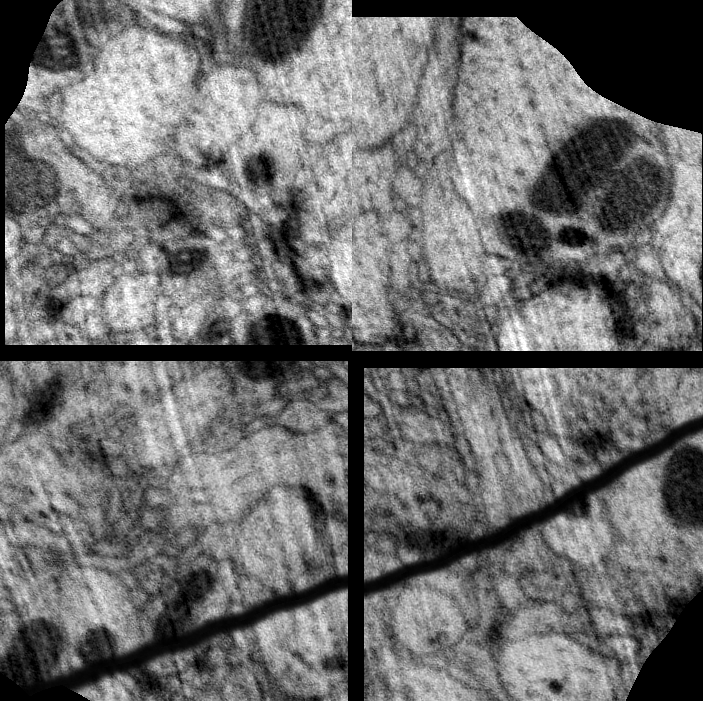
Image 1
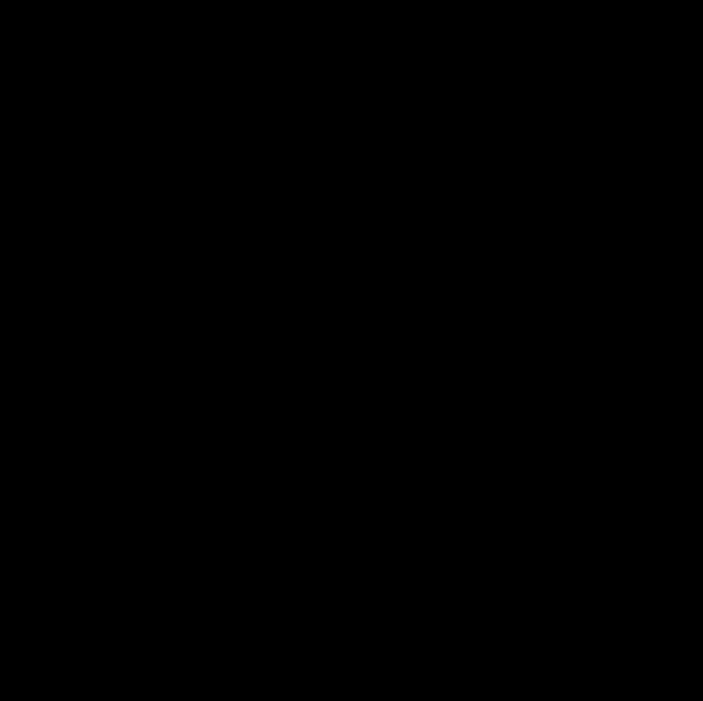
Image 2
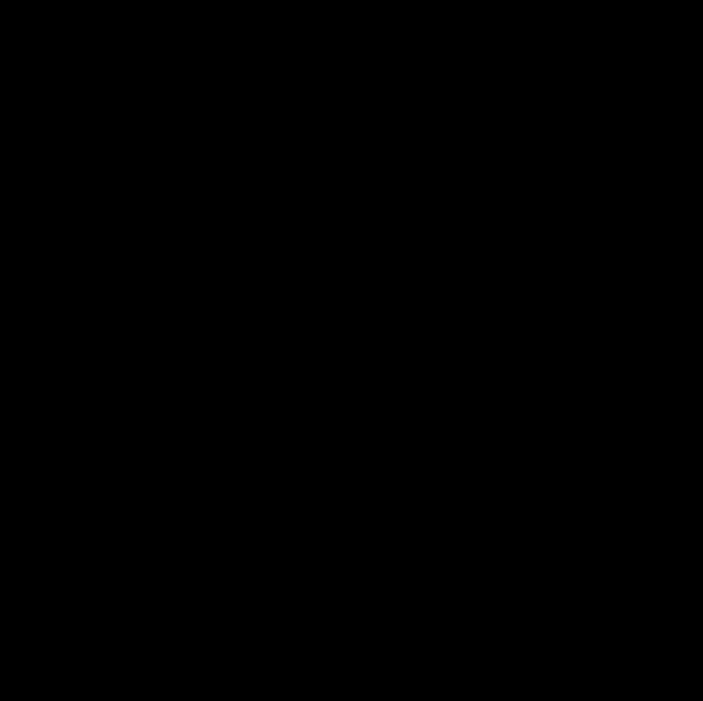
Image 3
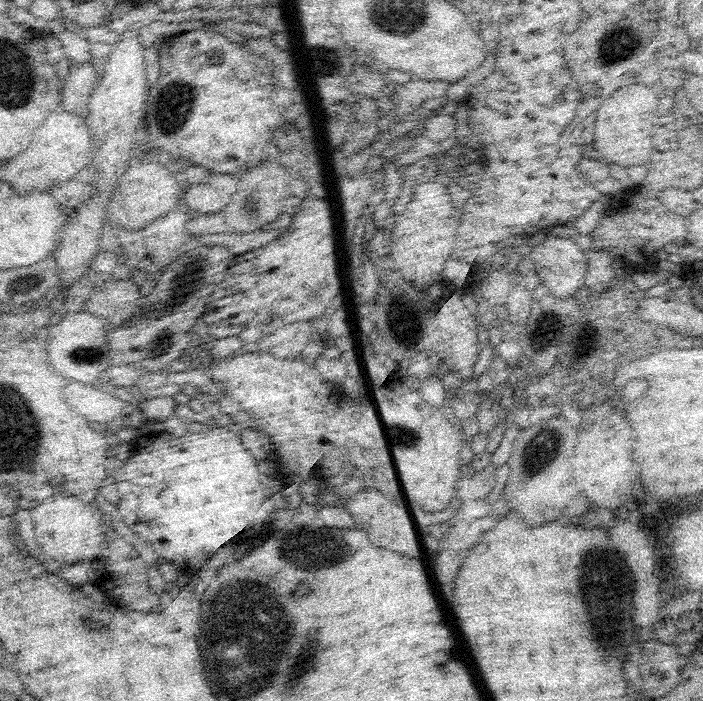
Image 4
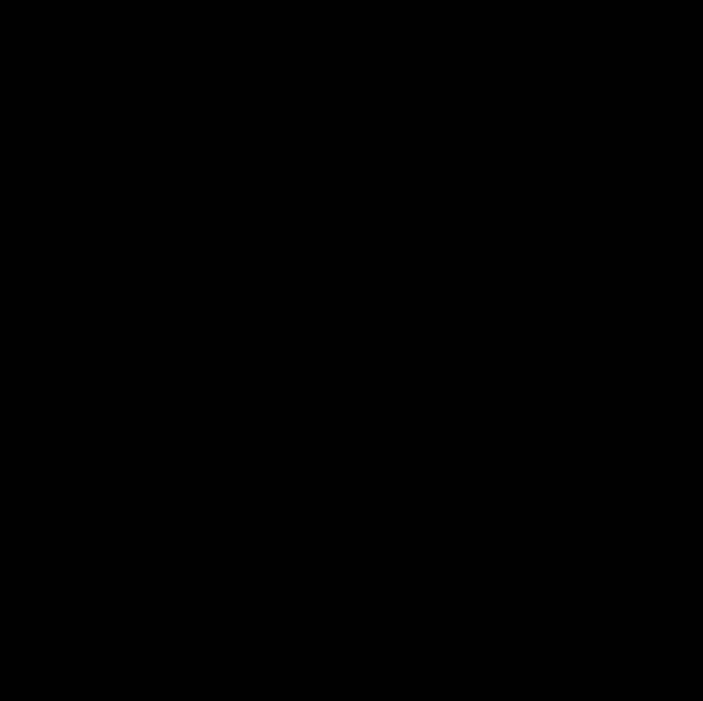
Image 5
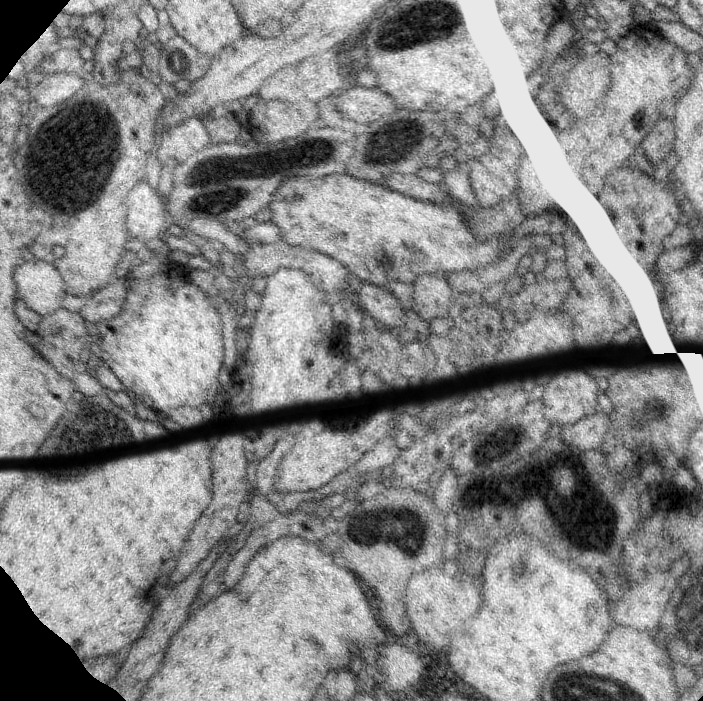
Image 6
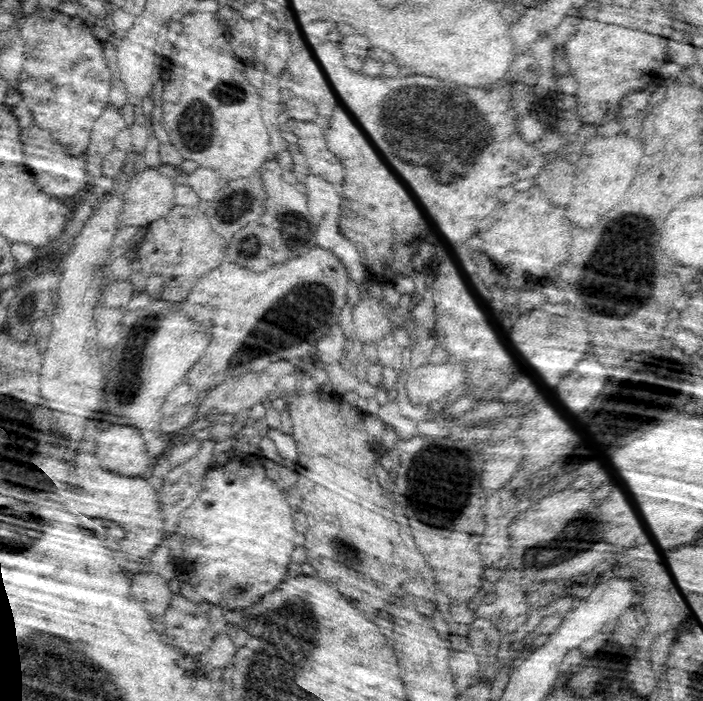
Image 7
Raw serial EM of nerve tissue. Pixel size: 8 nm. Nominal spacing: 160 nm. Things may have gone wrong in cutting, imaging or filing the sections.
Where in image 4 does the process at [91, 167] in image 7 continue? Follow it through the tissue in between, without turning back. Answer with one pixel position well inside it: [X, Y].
[82, 80]

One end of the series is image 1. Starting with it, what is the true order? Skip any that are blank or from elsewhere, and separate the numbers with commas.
1, 4, 6, 7

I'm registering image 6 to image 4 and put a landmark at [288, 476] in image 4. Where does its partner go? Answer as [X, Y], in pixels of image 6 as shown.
[242, 395]

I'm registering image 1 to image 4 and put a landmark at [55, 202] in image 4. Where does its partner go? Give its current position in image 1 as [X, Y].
[510, 672]

